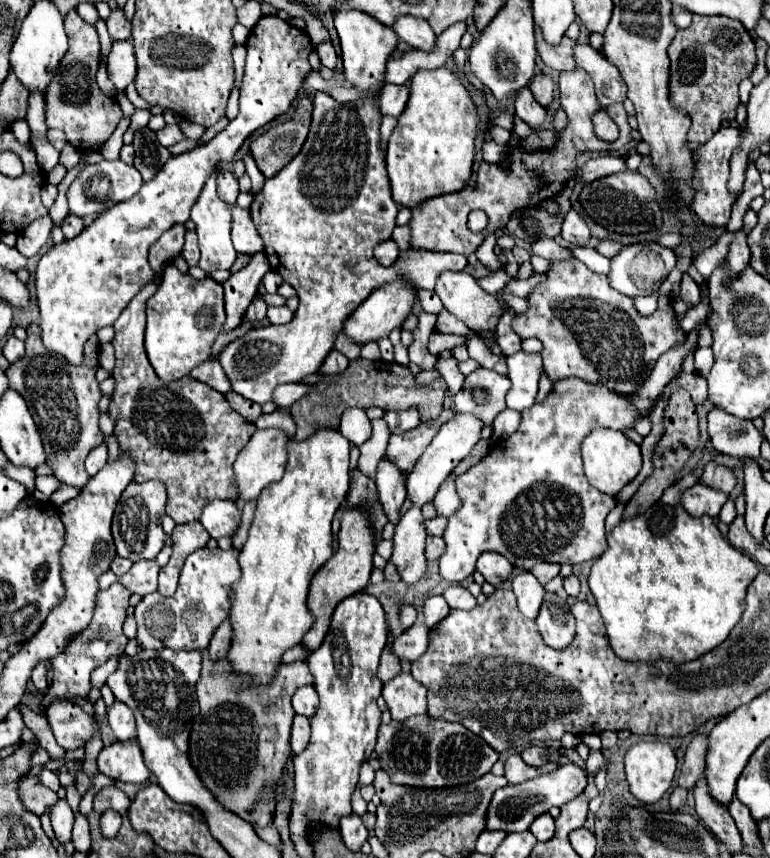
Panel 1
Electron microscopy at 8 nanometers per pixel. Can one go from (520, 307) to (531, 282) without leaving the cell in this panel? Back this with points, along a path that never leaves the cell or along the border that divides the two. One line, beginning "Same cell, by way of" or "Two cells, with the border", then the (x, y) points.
Two cells, with the border (505, 288), (506, 291), (511, 292), (511, 294), (525, 298)

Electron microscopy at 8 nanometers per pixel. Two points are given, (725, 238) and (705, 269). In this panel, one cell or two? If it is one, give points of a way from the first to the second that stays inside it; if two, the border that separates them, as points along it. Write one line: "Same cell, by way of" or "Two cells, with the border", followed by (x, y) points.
Same cell, by way of (718, 255)

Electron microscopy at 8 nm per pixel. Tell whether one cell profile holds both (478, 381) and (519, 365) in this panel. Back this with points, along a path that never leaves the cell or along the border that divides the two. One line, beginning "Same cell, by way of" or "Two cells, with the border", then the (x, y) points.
Two cells, with the border (507, 408), (505, 398), (511, 387), (511, 381), (508, 376)

